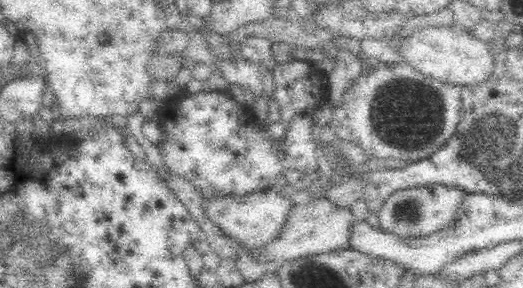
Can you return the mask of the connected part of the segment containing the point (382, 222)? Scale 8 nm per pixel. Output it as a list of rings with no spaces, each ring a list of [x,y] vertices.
[[[444,185],[431,188],[407,188],[394,191],[383,203],[382,207],[372,215],[372,219],[387,233],[398,238],[418,238],[435,234],[439,229],[447,227],[455,218],[461,199],[465,192]]]

